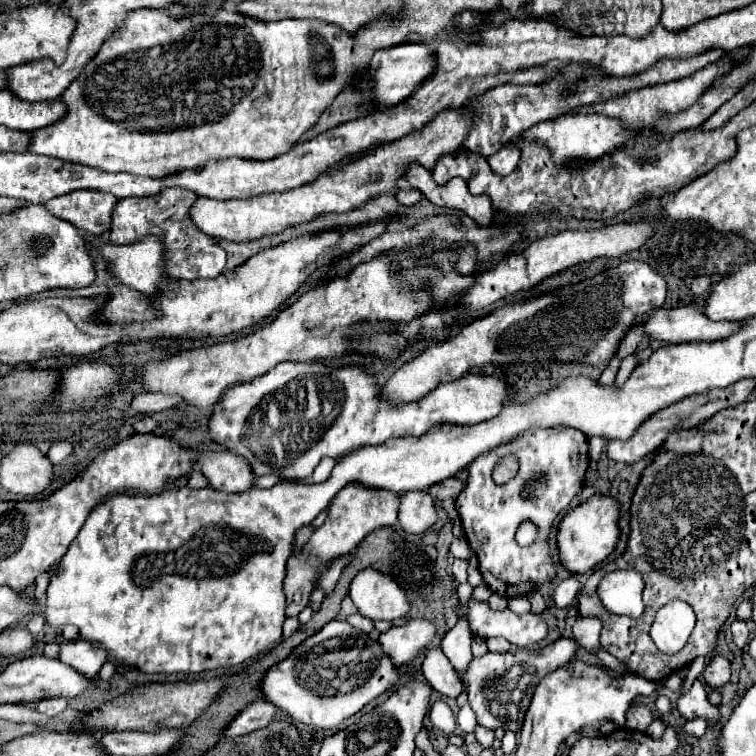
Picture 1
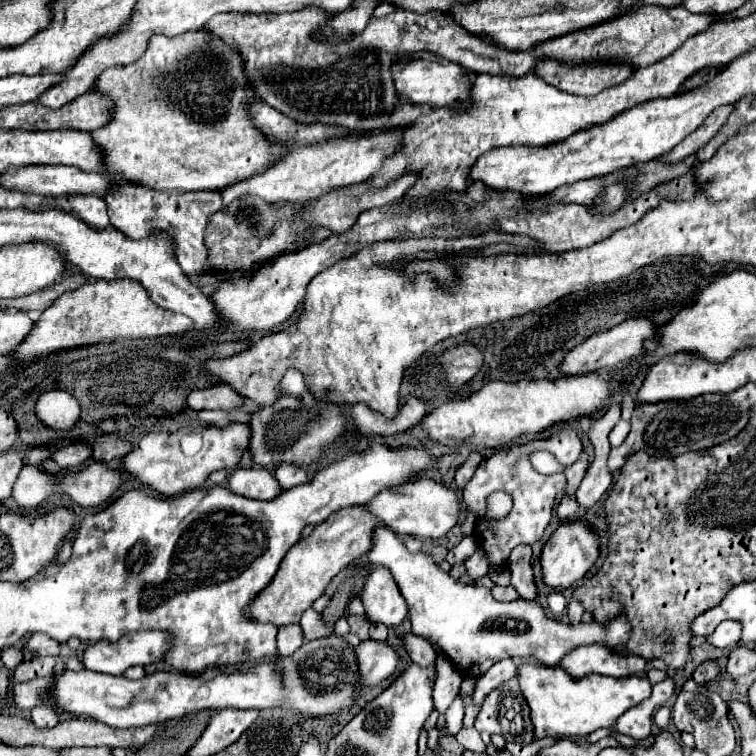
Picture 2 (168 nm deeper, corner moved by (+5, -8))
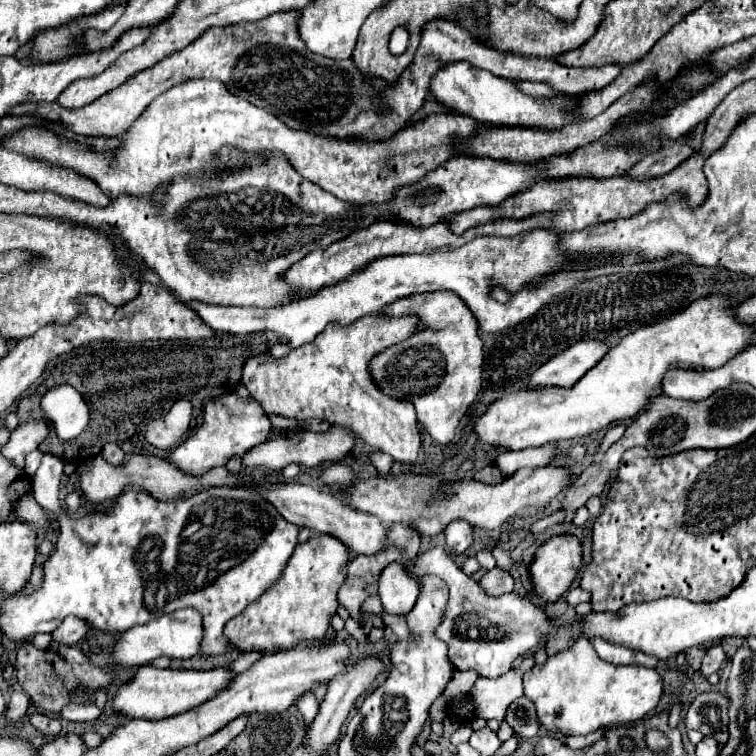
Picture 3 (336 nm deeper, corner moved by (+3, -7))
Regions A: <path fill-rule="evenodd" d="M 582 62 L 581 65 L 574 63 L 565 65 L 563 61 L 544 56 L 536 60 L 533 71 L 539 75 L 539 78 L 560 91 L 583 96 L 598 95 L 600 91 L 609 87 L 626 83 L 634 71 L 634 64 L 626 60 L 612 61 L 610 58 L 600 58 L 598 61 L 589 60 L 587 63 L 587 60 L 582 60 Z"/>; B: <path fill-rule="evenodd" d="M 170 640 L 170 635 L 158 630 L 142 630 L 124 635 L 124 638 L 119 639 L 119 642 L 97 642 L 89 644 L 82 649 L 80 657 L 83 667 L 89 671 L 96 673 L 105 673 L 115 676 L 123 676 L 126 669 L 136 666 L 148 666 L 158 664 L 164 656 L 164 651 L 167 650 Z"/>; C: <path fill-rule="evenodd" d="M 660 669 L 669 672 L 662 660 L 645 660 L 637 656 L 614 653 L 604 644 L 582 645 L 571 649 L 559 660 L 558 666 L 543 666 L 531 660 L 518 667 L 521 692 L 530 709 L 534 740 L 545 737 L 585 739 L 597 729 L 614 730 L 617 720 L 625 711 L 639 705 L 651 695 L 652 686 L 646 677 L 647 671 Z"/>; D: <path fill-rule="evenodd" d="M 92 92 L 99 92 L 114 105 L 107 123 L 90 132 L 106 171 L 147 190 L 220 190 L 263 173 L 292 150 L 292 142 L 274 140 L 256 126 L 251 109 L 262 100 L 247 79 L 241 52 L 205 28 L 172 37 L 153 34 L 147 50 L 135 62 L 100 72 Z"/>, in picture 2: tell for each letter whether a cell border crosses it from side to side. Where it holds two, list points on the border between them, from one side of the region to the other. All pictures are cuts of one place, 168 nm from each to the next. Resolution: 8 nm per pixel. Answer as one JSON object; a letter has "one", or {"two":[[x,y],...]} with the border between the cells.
{"A":"one","B":"one","C":{"two":[[557,666],[576,678],[588,672],[614,677],[645,675]]},"D":"one"}

